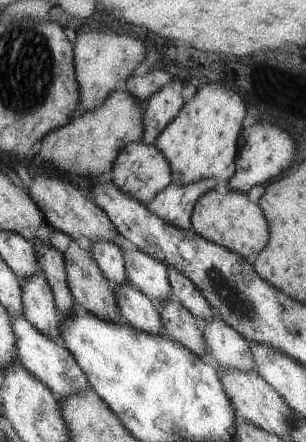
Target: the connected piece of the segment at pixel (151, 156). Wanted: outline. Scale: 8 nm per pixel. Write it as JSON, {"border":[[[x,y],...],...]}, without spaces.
{"border":[[[141,141],[125,144],[115,156],[110,170],[113,185],[145,207],[160,189],[171,182],[169,164],[165,156],[153,144],[145,145]]]}

